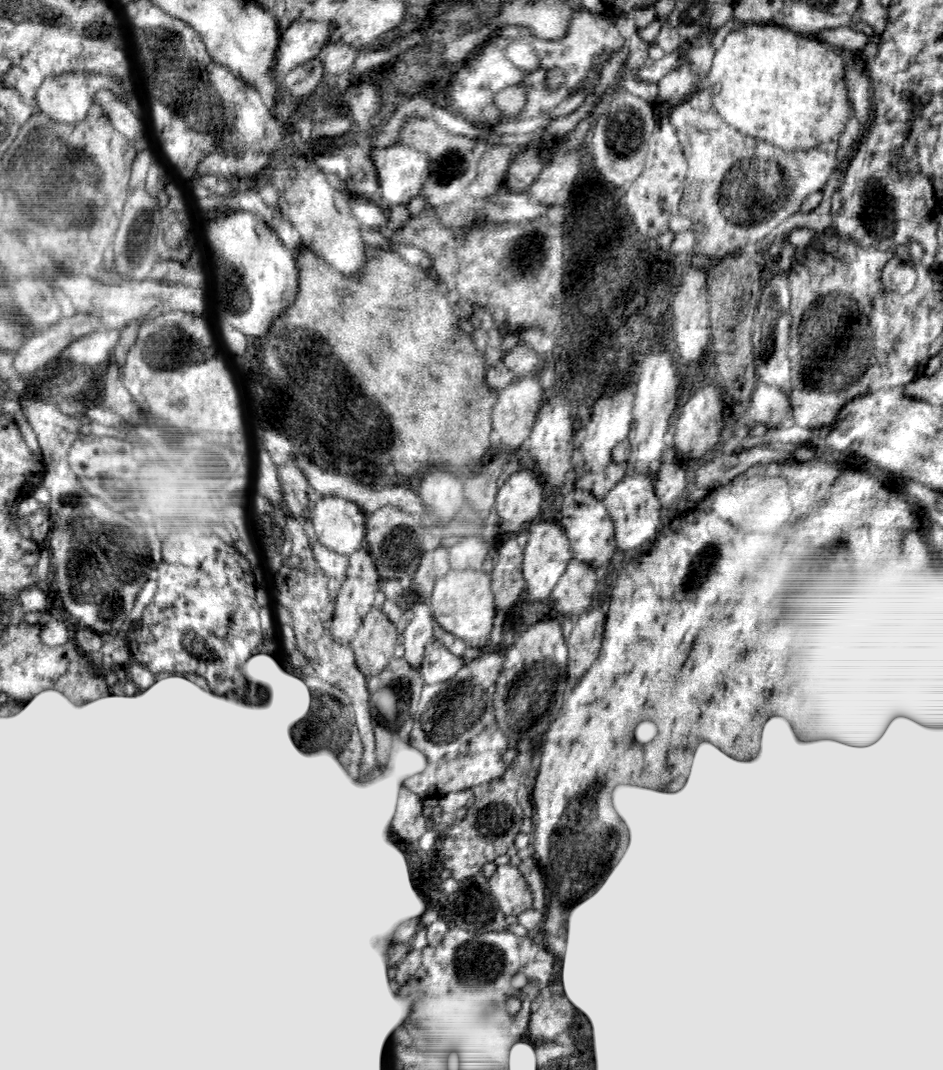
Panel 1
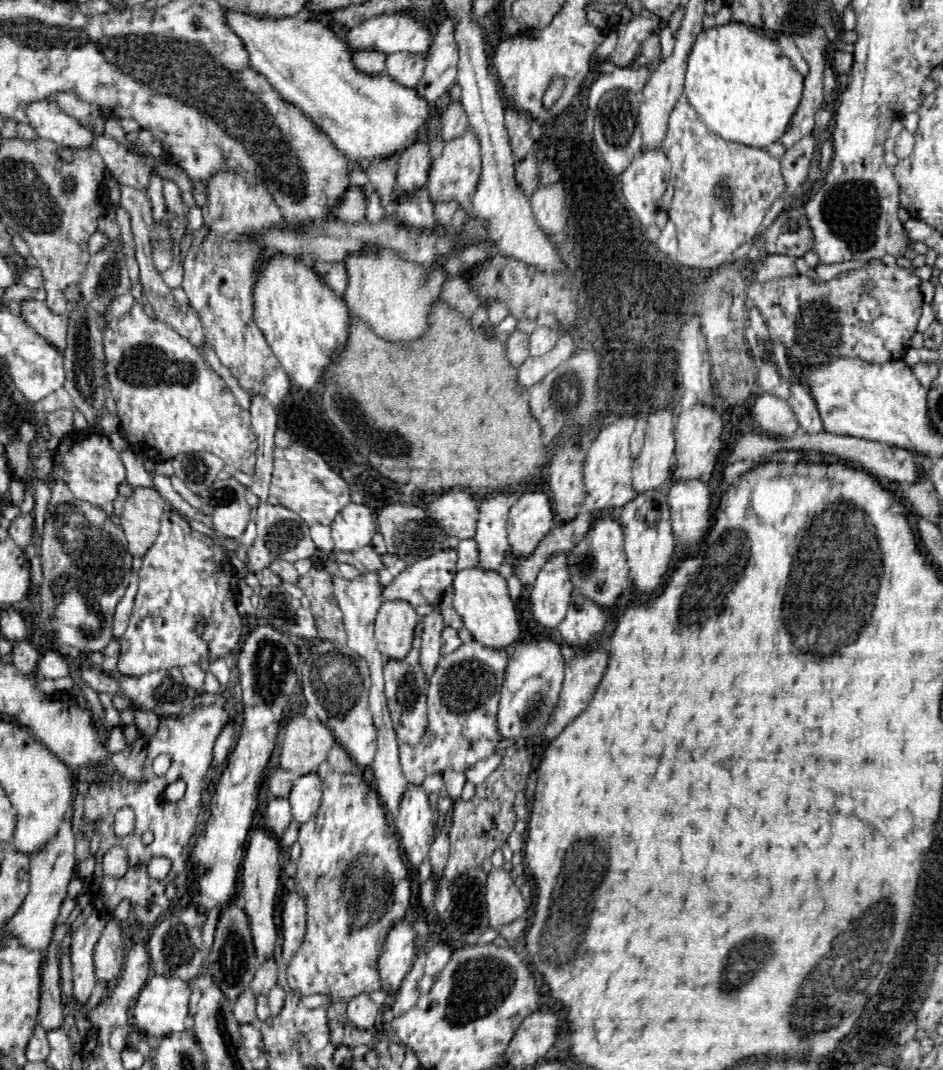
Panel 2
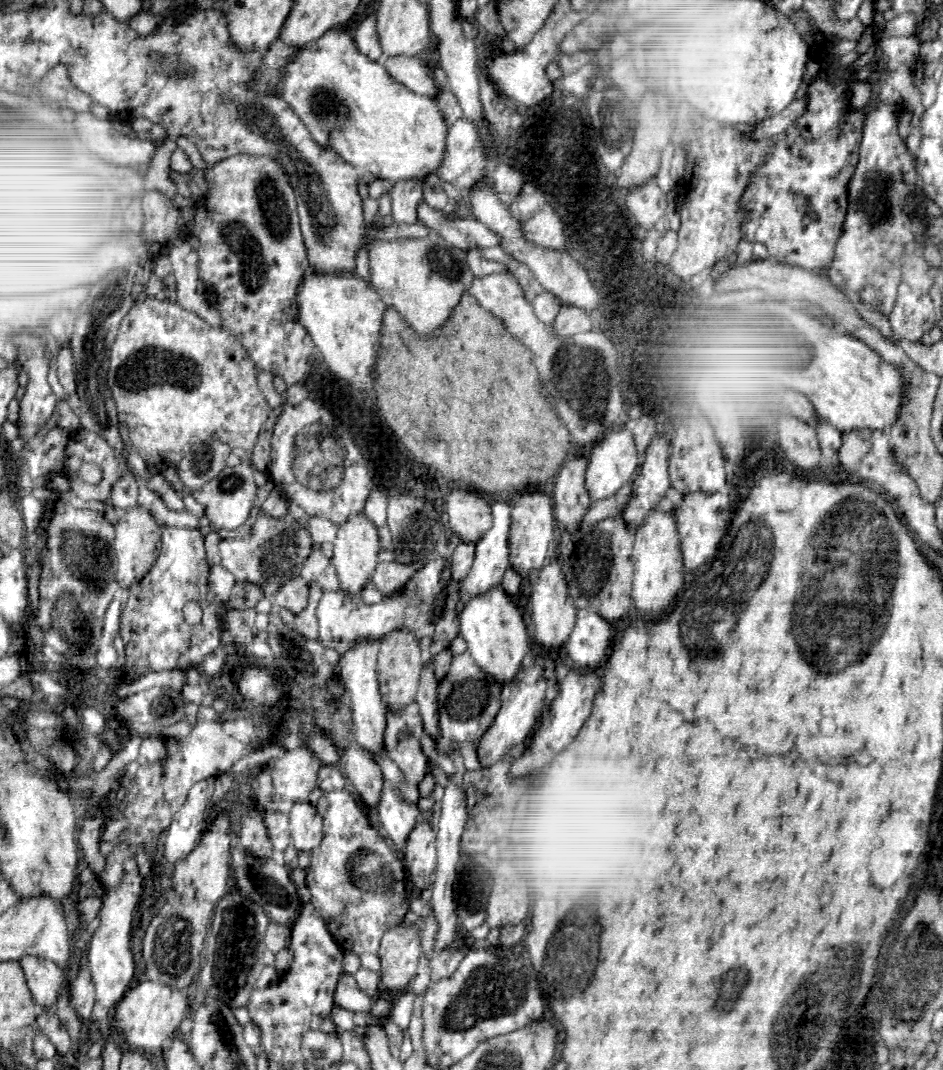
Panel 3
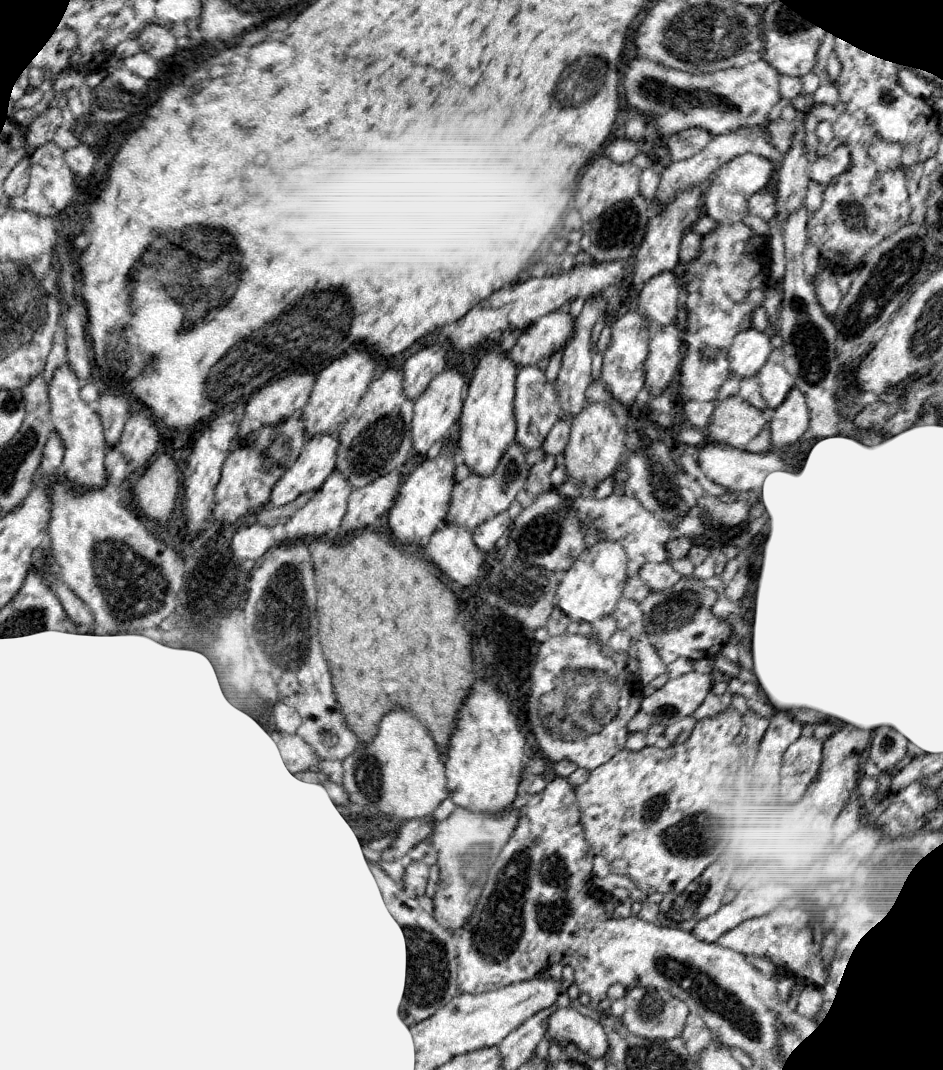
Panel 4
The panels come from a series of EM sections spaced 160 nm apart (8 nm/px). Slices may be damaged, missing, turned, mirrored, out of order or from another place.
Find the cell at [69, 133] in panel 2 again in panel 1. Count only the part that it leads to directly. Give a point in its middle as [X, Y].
[68, 98]

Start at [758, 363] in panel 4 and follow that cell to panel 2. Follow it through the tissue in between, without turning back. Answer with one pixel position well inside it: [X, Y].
[305, 796]

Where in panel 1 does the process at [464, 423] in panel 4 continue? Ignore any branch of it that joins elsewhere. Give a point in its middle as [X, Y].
[462, 600]

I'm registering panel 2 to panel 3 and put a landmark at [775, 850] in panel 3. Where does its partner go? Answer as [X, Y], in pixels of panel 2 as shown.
[778, 844]

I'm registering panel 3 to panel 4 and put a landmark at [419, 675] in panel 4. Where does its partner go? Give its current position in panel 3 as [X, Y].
[455, 408]

